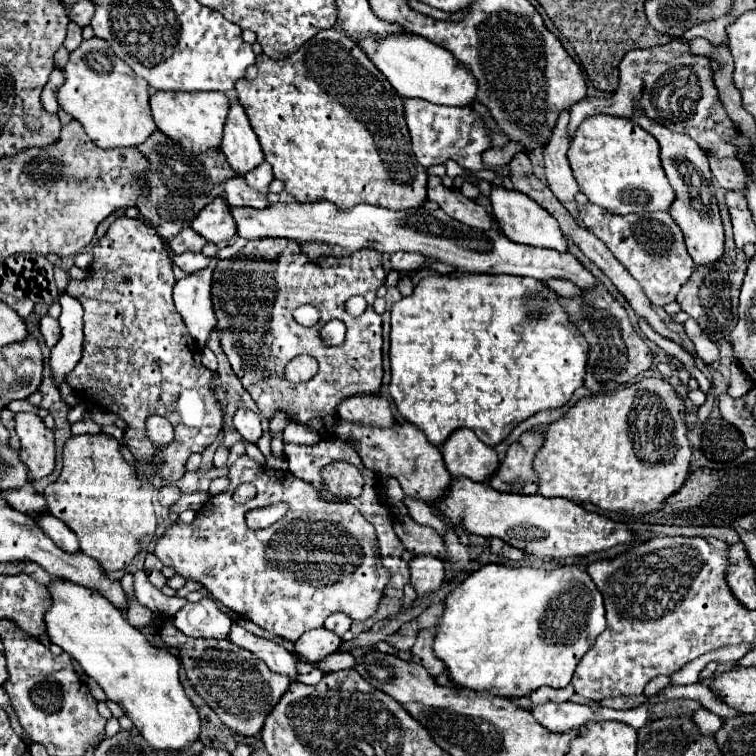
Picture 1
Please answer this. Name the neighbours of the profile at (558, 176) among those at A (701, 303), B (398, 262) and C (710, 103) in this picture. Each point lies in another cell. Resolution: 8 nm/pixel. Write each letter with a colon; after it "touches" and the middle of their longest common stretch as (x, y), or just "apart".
A: apart
B: apart
C: touches (569, 123)

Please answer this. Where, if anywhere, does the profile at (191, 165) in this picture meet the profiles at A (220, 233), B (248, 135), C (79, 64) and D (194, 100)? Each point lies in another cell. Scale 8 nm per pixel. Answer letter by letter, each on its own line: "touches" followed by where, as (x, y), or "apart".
A: touches (205, 206)
B: touches (228, 161)
C: touches (147, 138)
D: touches (183, 146)

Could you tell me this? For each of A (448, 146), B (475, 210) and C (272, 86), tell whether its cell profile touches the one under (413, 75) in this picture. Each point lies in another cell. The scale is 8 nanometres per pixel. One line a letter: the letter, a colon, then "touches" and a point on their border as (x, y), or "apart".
A: touches (434, 103)
B: apart
C: touches (380, 71)

